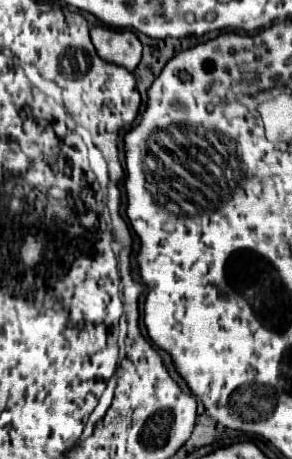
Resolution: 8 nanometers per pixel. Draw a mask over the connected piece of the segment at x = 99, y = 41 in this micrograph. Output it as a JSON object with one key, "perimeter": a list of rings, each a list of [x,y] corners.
{"perimeter":[[[93,27],[91,39],[99,57],[113,65],[121,65],[127,71],[133,71],[141,61],[141,41],[133,31]]]}

